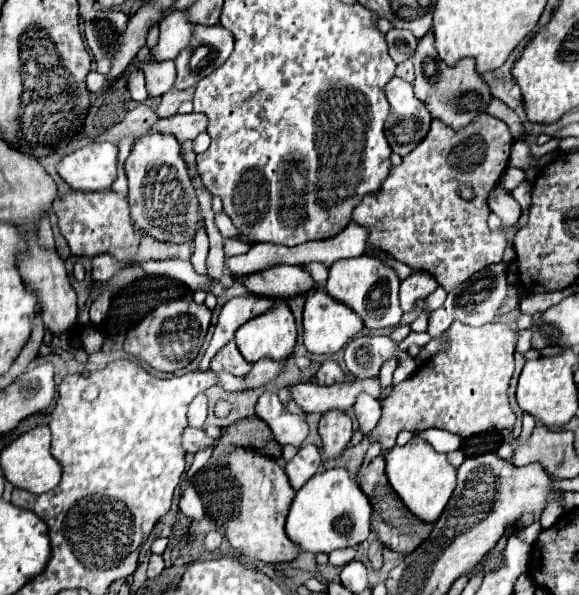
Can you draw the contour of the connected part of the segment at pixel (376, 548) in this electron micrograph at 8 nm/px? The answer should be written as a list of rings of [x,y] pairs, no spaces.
[[[376,541],[376,543],[372,543],[370,545],[370,553],[368,553],[368,557],[370,557],[370,561],[372,561],[372,567],[376,569],[376,571],[380,571],[380,567],[382,567],[382,549],[384,549],[384,545],[380,543],[380,541]]]

